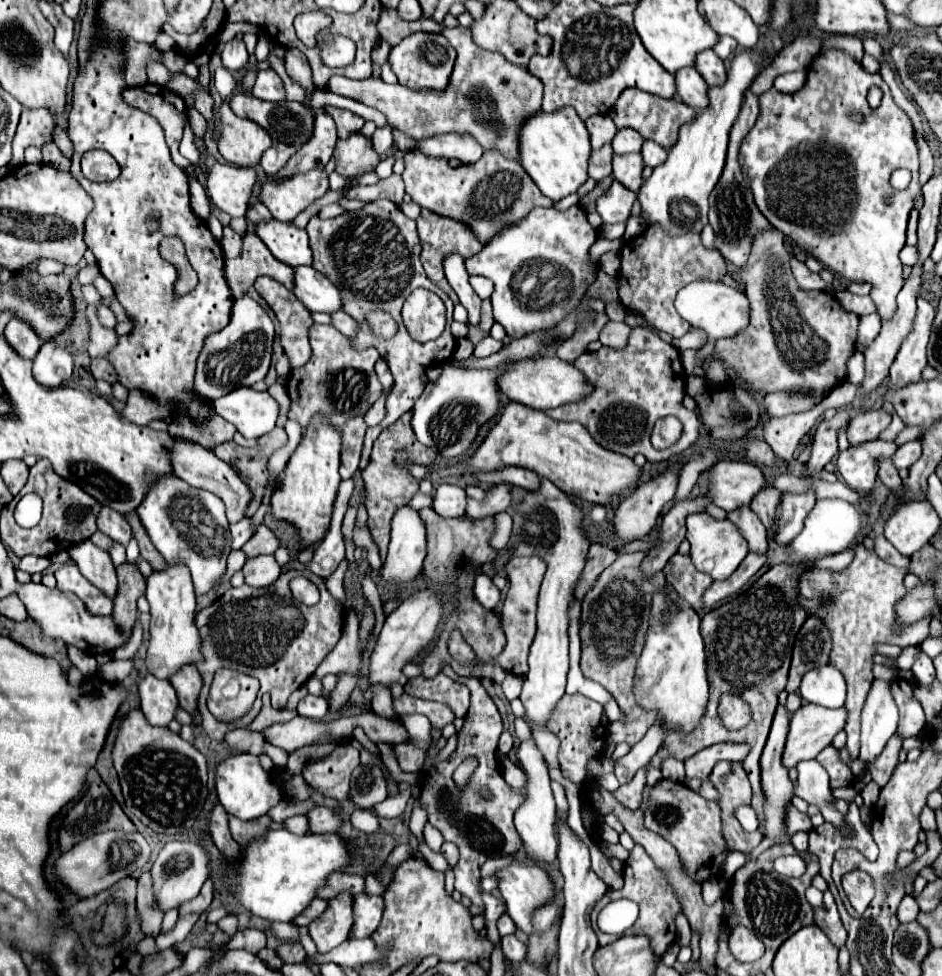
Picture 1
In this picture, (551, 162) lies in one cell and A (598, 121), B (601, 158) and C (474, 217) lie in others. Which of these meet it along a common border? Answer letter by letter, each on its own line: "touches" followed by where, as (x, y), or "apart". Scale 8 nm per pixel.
A: touches (589, 135)
B: touches (587, 164)
C: touches (534, 182)

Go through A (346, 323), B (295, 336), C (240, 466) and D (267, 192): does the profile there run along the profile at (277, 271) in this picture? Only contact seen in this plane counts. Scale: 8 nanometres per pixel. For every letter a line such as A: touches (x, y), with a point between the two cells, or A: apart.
A: apart
B: touches (274, 280)
C: apart
D: apart

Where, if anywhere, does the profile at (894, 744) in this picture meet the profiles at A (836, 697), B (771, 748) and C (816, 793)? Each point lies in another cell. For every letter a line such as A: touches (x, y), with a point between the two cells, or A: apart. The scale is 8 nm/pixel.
A: apart
B: apart
C: apart

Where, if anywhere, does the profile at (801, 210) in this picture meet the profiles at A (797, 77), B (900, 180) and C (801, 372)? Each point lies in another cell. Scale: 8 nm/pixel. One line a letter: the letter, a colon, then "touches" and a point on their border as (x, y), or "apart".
A: touches (792, 92)
B: touches (908, 183)
C: touches (781, 231)

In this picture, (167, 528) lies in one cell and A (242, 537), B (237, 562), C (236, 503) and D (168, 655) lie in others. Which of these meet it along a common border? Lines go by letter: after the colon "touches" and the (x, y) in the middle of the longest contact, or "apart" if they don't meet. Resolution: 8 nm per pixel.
A: touches (230, 536)
B: touches (226, 564)
C: touches (207, 491)
D: touches (189, 573)

